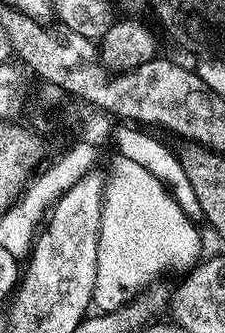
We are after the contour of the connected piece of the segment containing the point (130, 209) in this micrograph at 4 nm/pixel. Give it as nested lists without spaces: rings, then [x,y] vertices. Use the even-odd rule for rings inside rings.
[[[111,157],[110,170],[104,173],[93,299],[102,311],[124,307],[155,284],[161,273],[169,269],[189,271],[203,256],[197,224],[178,206],[162,181],[132,159]]]

